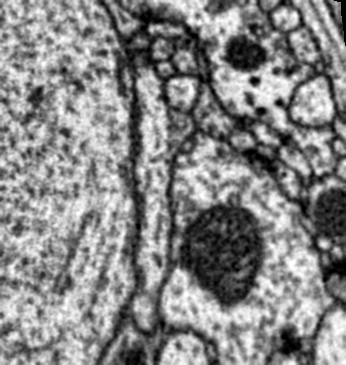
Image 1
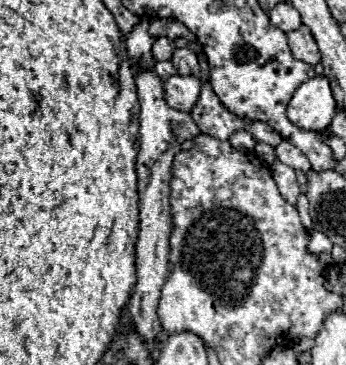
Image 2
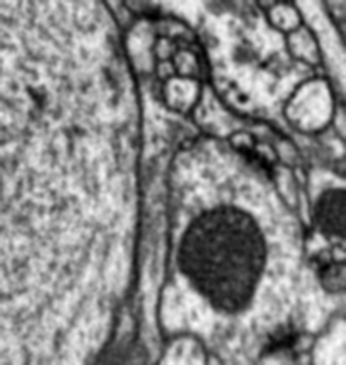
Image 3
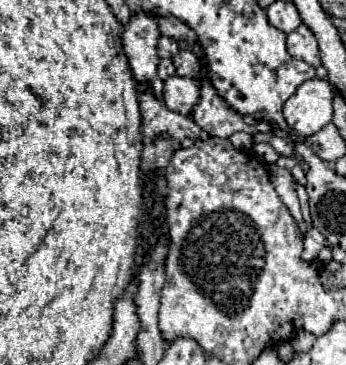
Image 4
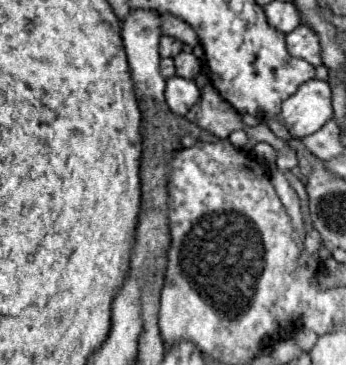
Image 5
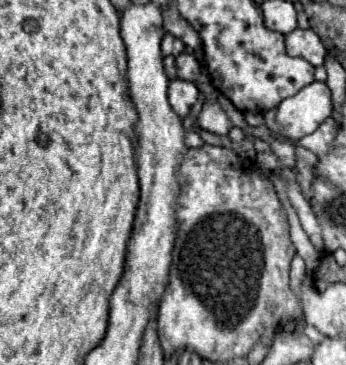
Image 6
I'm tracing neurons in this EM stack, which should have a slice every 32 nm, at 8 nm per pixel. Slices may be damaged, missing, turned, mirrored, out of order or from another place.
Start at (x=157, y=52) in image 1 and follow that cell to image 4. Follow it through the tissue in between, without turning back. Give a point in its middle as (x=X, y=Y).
(x=169, y=48)

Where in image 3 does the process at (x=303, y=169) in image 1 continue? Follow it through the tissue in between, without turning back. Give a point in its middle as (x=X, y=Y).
(x=287, y=150)

